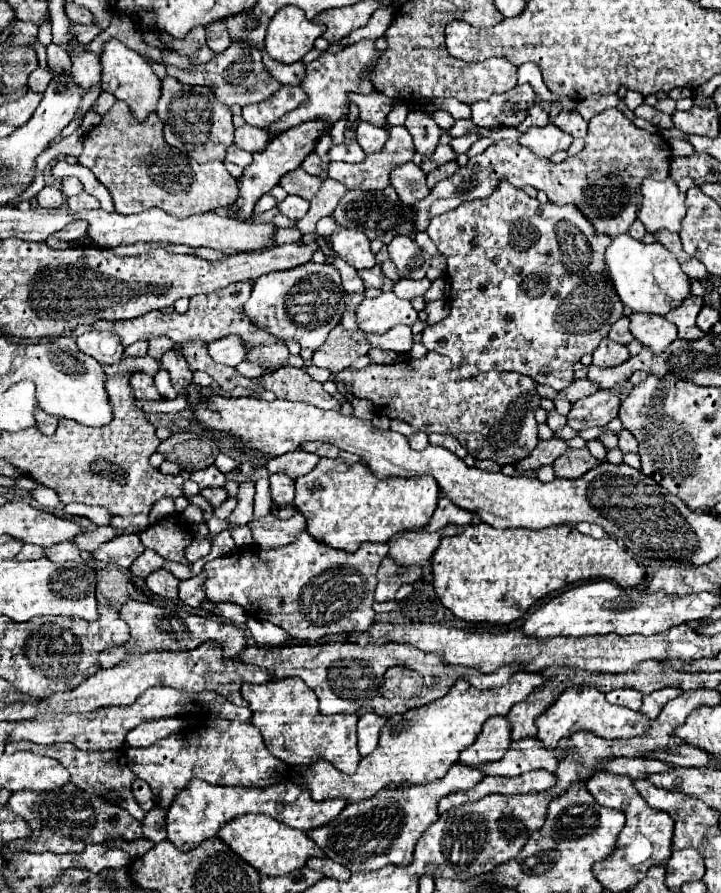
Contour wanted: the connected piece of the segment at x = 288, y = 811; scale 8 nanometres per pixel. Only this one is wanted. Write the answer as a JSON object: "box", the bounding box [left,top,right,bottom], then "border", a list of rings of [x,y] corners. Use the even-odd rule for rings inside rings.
{"box":[166,779,344,851],"border":[[[194,779],[182,793],[178,793],[174,805],[168,809],[166,831],[168,839],[180,851],[190,851],[198,847],[204,839],[216,837],[222,825],[244,813],[262,813],[278,821],[284,821],[288,827],[300,831],[312,831],[334,821],[342,809],[344,809],[342,801],[322,801],[322,803],[310,801],[310,797],[306,797],[306,791],[298,789],[298,785],[294,785],[292,781],[258,789],[258,787],[218,787],[204,783],[202,779]]]}

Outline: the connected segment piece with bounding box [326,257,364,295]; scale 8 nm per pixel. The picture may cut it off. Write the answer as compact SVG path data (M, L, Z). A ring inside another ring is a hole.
M326 257L326 263L328 265L334 265L340 271L340 275L342 275L342 287L344 287L344 291L348 295L354 295L354 293L364 291L364 283L358 277L356 269L350 267L346 261L342 261L342 257Z

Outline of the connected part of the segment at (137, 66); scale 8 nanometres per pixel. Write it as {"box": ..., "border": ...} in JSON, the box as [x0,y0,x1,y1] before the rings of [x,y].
{"box":[102,37,160,119],"border":[[[112,37],[104,43],[102,51],[102,91],[108,91],[116,99],[126,101],[136,119],[144,119],[148,113],[156,111],[156,103],[160,97],[160,79],[154,75],[152,67],[142,55]]]}

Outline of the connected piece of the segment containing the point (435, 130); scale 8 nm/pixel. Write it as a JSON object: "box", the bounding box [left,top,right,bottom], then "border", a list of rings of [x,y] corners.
{"box":[404,111,440,155],"border":[[[410,111],[404,127],[414,137],[414,147],[420,155],[430,155],[440,139],[440,127],[424,111]]]}

